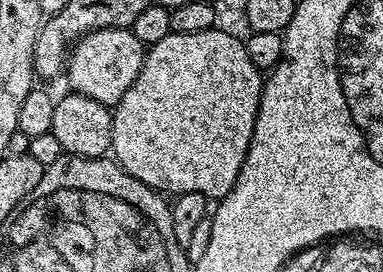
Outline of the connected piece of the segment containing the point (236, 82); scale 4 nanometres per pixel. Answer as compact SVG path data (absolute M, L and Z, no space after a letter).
M220 28L194 35L170 32L166 39L147 46L138 79L112 109L110 153L114 161L134 180L165 194L202 193L209 199L223 199L236 187L252 142L265 78L262 70L250 63L244 41Z

